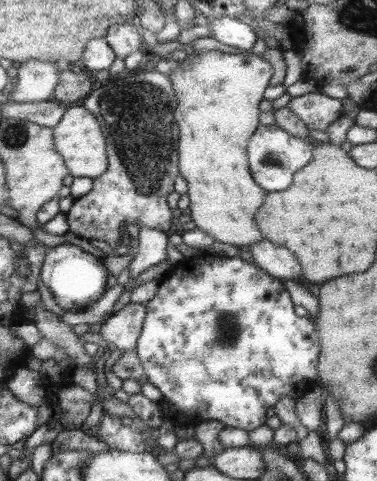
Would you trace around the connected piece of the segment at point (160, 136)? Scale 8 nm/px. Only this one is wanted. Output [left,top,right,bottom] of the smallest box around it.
[65,70,181,255]

